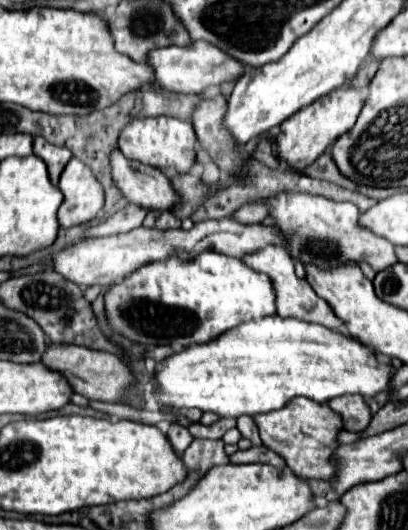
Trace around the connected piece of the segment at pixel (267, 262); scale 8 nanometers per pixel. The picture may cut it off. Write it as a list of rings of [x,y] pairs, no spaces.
[[[264,248],[258,250],[254,254],[248,254],[244,258],[244,262],[258,272],[264,272],[272,278],[274,290],[276,290],[276,308],[278,308],[278,316],[282,318],[298,318],[304,322],[316,322],[316,324],[324,324],[326,328],[332,330],[340,330],[342,328],[342,320],[338,320],[338,316],[334,316],[334,310],[330,308],[330,304],[326,304],[314,290],[312,286],[304,280],[298,278],[294,274],[294,260],[290,258],[290,254],[282,248]]]

